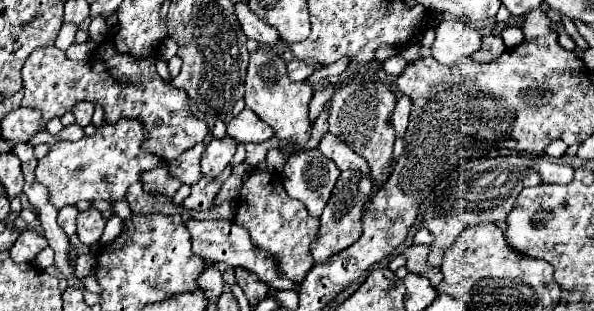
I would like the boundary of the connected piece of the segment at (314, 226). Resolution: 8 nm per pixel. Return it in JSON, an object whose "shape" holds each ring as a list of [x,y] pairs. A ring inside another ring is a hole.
{"shape":[[[254,170],[251,177],[244,181],[239,195],[241,199],[237,205],[235,223],[249,231],[257,251],[271,253],[281,275],[295,285],[301,285],[311,265],[315,265],[309,247],[319,237],[319,219],[309,217],[307,209],[297,199],[287,195],[281,177],[266,170]]]}

